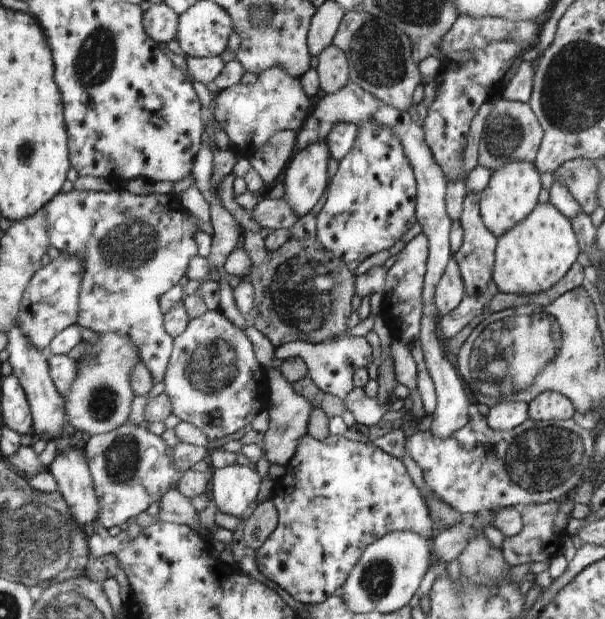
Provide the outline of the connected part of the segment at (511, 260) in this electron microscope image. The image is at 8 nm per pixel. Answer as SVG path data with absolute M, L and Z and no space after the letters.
M541 203L533 216L497 237L495 270L493 280L500 293L532 295L545 292L578 260L579 247L571 221L551 203Z

